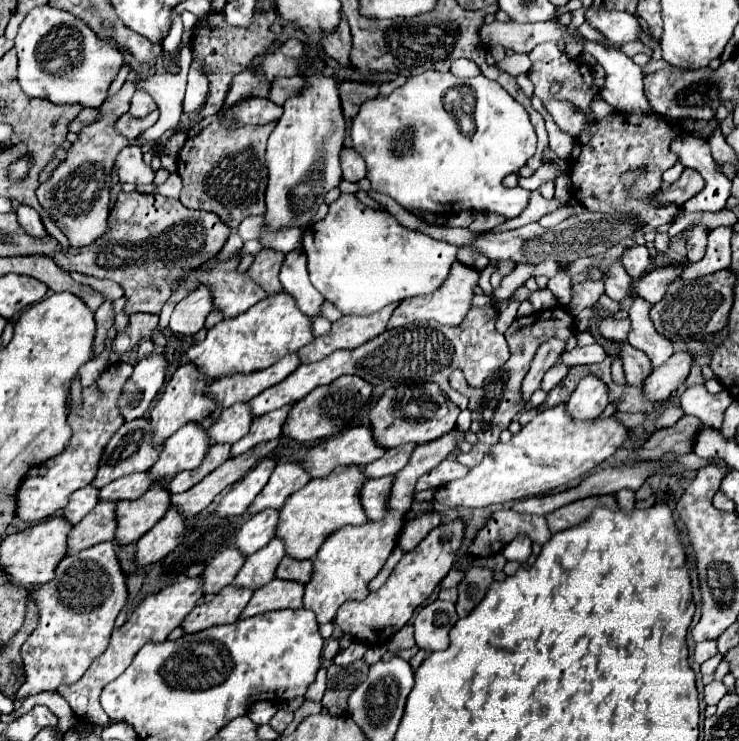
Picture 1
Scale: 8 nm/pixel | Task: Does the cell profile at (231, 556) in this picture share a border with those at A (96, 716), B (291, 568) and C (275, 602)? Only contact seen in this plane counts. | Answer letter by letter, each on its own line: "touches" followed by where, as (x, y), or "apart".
A: touches (202, 587)
B: apart
C: apart

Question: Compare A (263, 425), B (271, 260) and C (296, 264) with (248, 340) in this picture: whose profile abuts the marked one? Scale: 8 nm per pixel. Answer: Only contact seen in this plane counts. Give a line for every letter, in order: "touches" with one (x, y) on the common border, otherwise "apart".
A: apart
B: touches (274, 293)
C: touches (297, 305)

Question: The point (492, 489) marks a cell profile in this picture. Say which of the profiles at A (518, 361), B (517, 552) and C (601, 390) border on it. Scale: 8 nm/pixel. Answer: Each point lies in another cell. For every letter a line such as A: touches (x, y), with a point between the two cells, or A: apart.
A: touches (493, 446)
B: apart
C: touches (576, 418)

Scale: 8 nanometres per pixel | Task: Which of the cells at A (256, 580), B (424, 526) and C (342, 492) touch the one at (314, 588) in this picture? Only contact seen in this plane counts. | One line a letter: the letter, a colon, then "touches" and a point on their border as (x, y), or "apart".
A: apart
B: touches (400, 531)
C: touches (338, 530)

